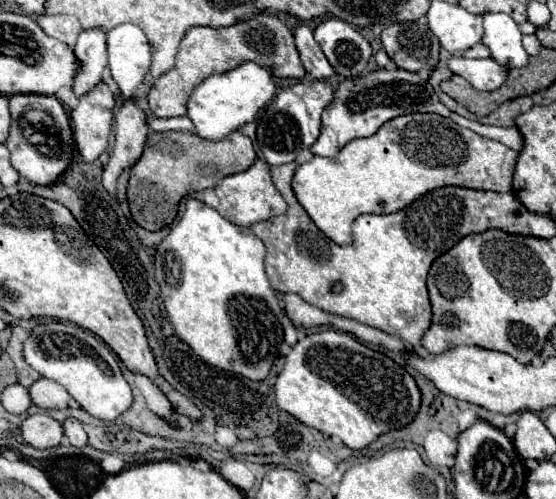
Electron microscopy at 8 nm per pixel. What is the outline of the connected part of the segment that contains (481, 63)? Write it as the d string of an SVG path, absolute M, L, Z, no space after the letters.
M452 55L446 65L454 75L464 77L478 91L494 91L506 79L506 67L498 65L494 59L466 59Z

